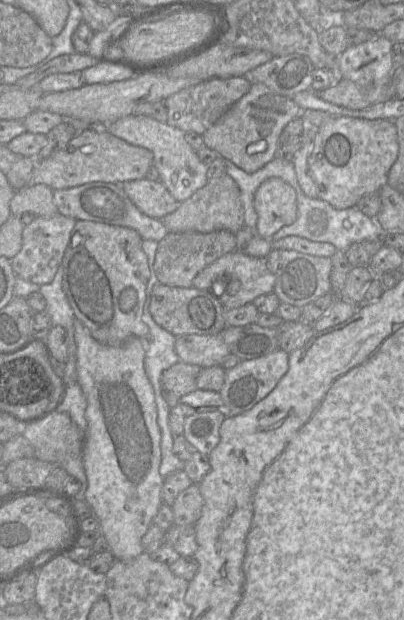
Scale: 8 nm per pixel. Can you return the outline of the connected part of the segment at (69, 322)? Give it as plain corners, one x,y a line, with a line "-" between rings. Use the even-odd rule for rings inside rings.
61,264
53,280
48,284
40,285
39,292
44,296
46,300
45,311
49,314
53,326
59,325
66,330
68,334
68,347
69,347
70,336
74,336
74,312
63,291
62,279
63,279
63,267

